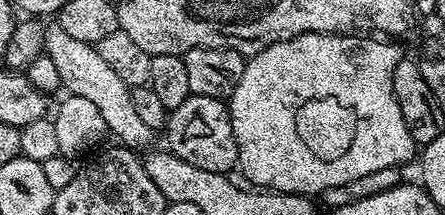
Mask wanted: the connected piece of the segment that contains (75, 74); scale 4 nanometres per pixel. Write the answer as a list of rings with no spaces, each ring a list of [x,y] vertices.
[[[50,25],[46,28],[44,54],[52,57],[52,62],[60,73],[62,87],[71,95],[79,95],[85,100],[92,101],[92,104],[100,109],[107,130],[112,135],[114,133],[123,146],[134,151],[140,151],[142,147],[143,149],[150,147],[148,145],[156,139],[156,135],[136,114],[136,109],[130,100],[131,87],[124,81],[120,81],[120,76],[104,62],[104,57],[100,57],[95,44],[76,41],[69,33],[64,33],[64,29]]]

